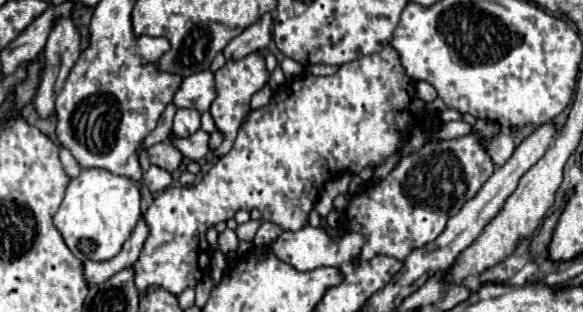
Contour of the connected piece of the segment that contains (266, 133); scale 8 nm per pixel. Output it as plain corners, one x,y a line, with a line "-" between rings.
390,44
378,54
342,64
332,76
306,74
296,78
290,84
286,102
270,102
264,108
252,110
248,122
240,126
232,150
208,170
198,186
168,188
146,210
144,218
150,226
150,236
134,264
134,280
140,294
144,294
148,286
160,286
176,296
186,288
194,288
204,278
210,264
206,230
222,220
234,218
238,210
250,212
258,208
264,220
278,224
282,230
300,230
308,226
308,214
320,188
334,180
334,176
340,172
360,174
364,168
376,168
396,152
408,156
436,142
440,126
440,120
418,98
416,82
406,76
400,54

